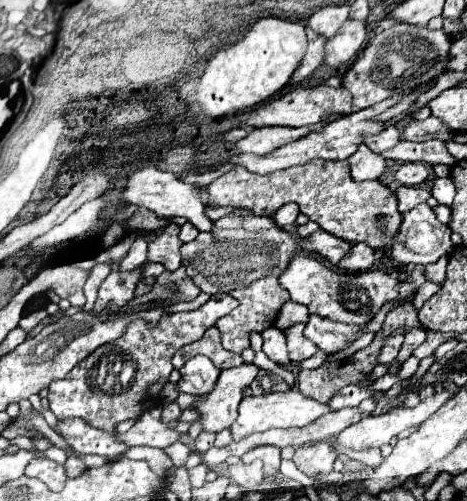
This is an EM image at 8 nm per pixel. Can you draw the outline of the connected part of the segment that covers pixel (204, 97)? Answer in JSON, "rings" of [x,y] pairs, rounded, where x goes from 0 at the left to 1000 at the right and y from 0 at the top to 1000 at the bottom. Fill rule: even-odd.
{"rings":[[[595,34],[552,38],[518,82],[493,90],[488,98],[467,102],[445,122],[445,134],[420,178],[420,206],[428,214],[428,226],[463,238],[497,230],[505,222],[535,218],[578,198],[621,162],[651,106],[655,106],[651,50]]]}

